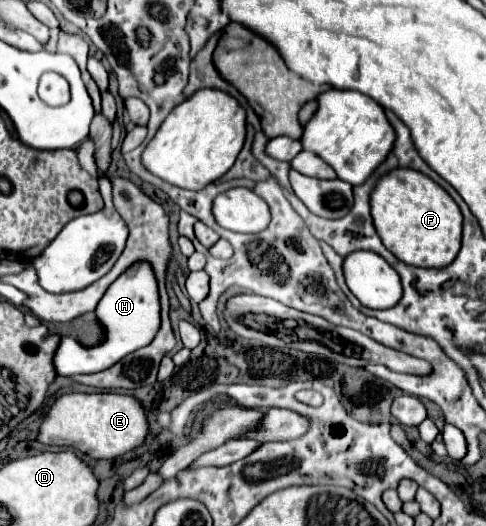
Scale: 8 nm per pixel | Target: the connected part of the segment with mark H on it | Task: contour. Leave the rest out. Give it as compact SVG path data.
M136 264L128 268L114 284L106 290L102 300L96 306L96 318L104 326L104 340L98 348L84 348L70 344L70 338L62 338L60 346L54 354L54 368L60 376L74 374L94 374L110 368L130 352L144 348L152 342L160 328L160 304L158 304L158 286L154 274L150 272L150 264Z

